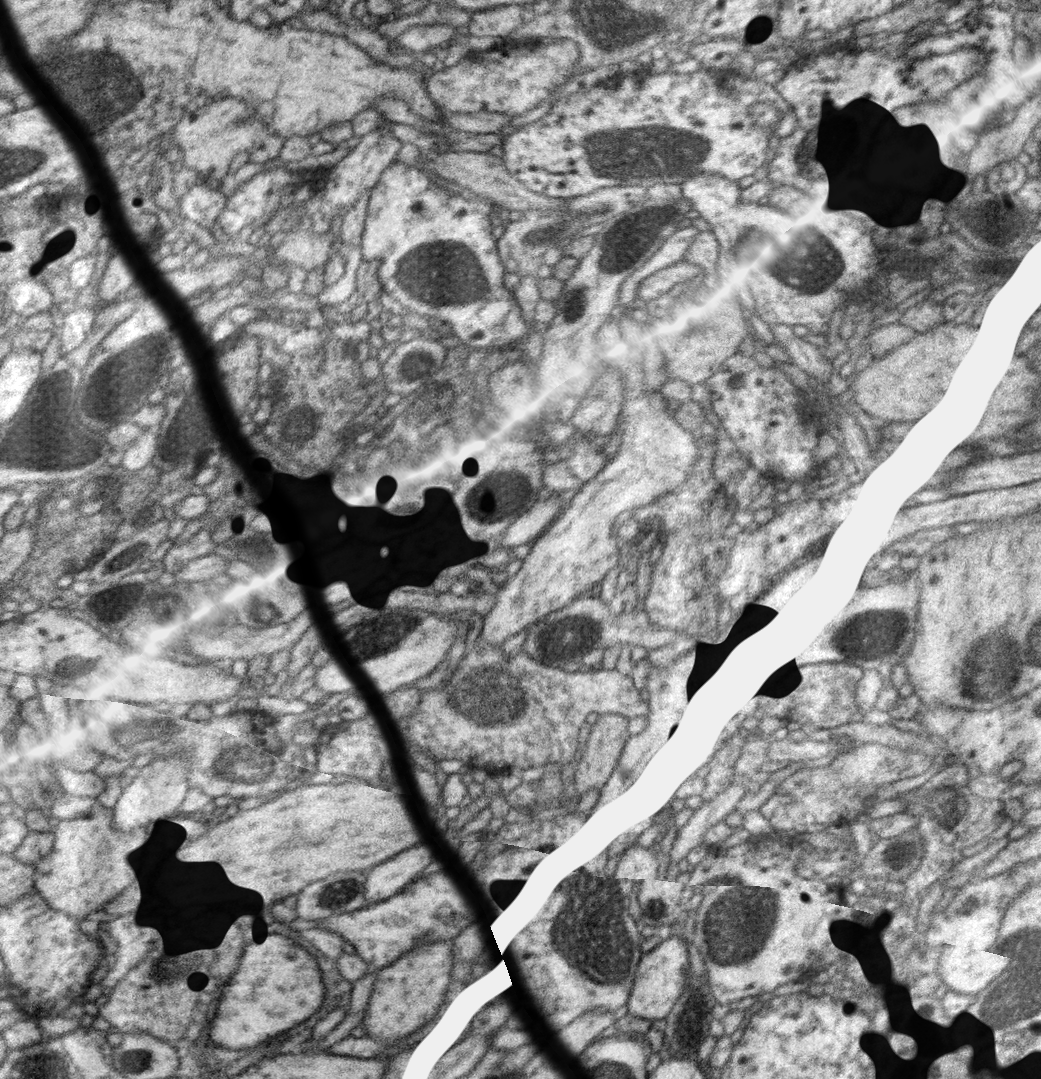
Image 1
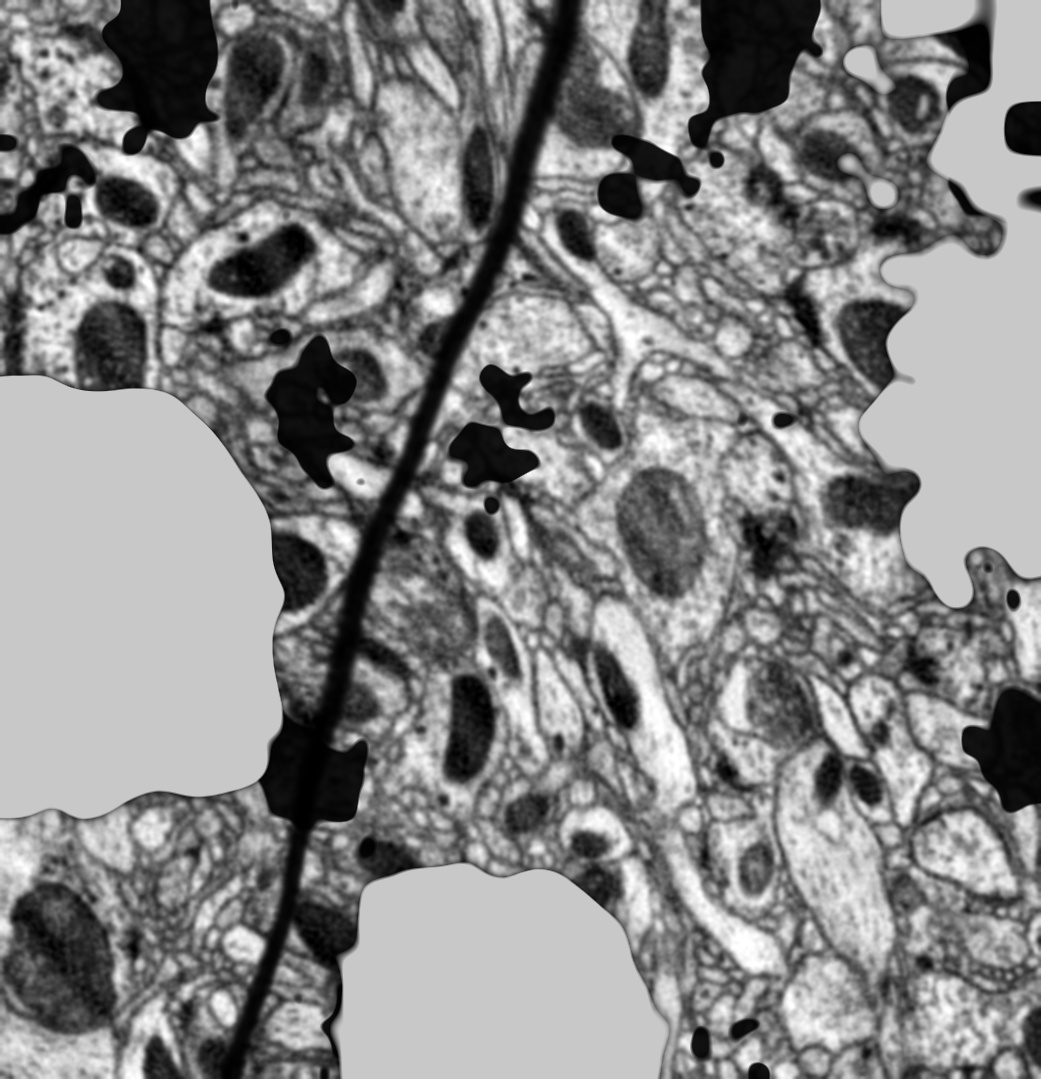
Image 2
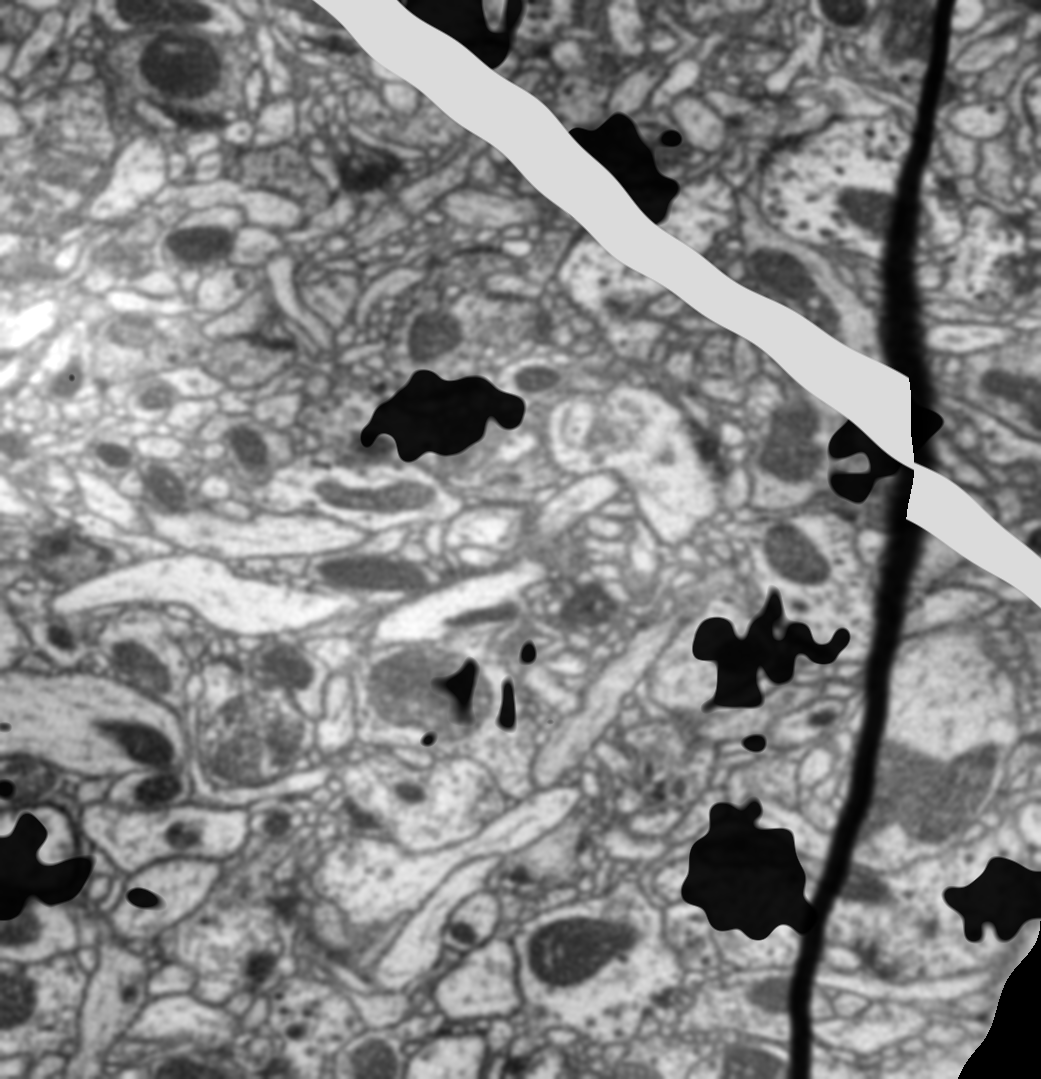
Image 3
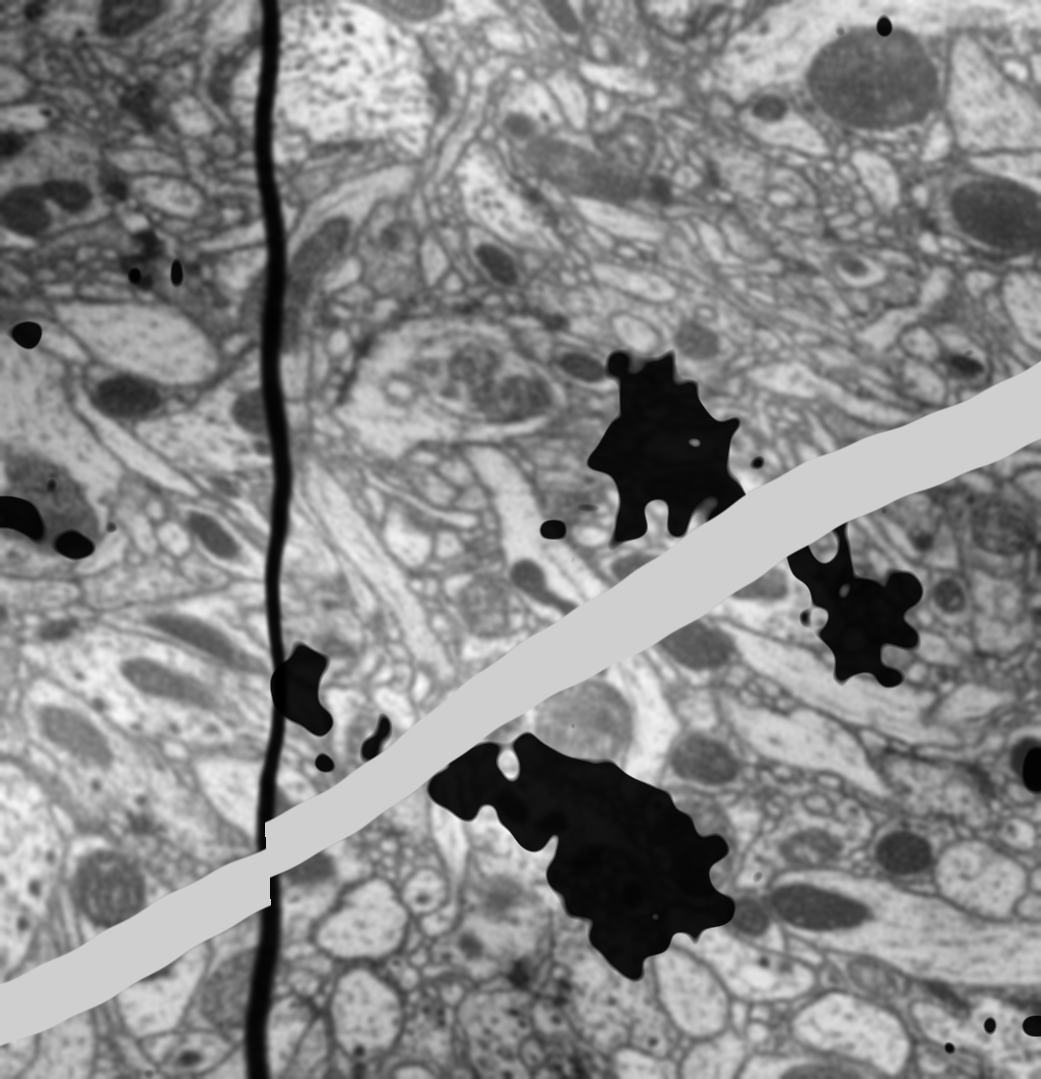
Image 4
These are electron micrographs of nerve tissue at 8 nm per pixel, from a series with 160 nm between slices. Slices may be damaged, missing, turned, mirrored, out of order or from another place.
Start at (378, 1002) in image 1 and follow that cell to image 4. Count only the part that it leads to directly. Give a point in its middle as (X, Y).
(697, 1007)

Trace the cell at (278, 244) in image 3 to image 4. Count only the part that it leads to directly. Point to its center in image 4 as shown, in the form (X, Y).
(918, 343)

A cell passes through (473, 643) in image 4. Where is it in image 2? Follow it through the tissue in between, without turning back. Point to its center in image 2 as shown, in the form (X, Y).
(643, 330)

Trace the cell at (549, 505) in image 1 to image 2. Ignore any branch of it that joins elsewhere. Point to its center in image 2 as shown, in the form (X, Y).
(519, 525)

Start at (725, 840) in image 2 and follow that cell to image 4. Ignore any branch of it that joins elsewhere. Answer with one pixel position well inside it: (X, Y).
(803, 838)

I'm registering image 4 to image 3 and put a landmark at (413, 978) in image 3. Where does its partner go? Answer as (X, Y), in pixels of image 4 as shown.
(438, 945)

